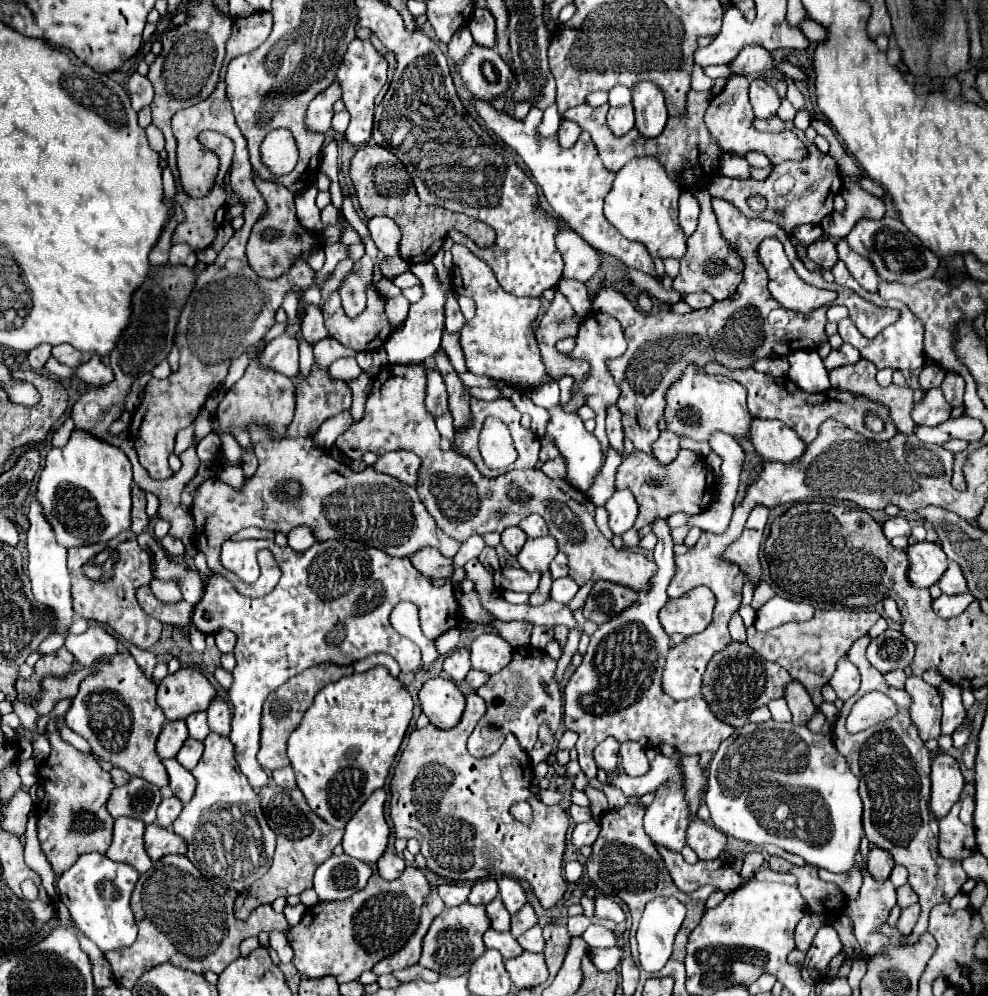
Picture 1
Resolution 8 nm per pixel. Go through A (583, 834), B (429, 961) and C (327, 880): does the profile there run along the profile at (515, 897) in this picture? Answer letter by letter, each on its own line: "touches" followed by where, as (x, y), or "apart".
A: apart
B: apart
C: apart

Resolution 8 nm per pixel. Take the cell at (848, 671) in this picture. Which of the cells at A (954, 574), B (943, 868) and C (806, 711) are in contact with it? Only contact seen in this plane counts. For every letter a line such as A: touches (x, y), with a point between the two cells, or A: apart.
A: apart
B: touches (859, 675)
C: apart

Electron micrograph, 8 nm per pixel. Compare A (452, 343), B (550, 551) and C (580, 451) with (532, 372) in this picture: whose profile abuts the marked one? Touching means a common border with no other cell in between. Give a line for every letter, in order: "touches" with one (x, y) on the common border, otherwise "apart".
A: touches (463, 352)
B: apart
C: touches (541, 386)

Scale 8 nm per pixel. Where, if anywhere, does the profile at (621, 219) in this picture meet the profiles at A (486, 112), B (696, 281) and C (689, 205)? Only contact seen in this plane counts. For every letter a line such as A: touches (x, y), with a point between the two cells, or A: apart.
A: touches (616, 228)
B: touches (686, 248)
C: touches (677, 216)

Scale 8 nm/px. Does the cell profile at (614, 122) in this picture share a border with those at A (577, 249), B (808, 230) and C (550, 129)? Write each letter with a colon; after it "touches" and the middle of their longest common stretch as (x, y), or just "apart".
A: apart
B: apart
C: apart

